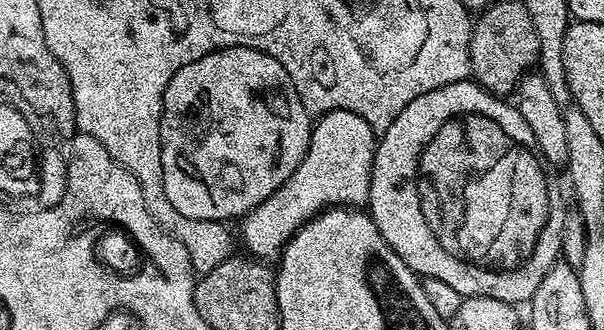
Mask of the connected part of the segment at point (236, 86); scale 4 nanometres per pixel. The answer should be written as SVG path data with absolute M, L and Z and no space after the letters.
M219 48L177 70L163 95L159 127L165 198L194 220L238 221L273 194L301 166L311 145L313 118L305 110L285 66L261 50Z

